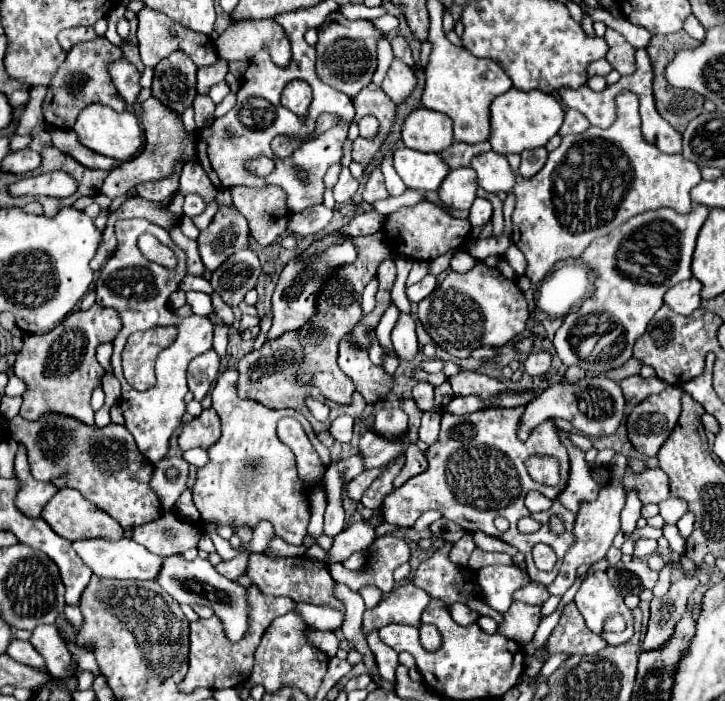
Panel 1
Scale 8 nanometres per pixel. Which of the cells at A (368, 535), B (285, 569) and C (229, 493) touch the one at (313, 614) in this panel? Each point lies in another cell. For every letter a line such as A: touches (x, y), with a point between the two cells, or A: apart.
A: apart
B: touches (321, 604)
C: apart

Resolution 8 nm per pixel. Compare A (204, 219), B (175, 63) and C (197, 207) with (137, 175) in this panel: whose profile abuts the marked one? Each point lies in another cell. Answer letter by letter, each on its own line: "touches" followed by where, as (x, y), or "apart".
A: apart
B: touches (165, 105)
C: apart

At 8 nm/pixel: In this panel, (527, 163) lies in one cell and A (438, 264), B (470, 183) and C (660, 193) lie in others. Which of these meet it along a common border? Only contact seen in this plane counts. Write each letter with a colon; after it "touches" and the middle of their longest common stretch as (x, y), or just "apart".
A: apart
B: apart
C: touches (537, 172)

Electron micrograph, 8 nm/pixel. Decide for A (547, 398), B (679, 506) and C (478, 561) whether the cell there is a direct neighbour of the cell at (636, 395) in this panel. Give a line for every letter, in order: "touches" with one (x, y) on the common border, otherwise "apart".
A: touches (623, 395)
B: apart
C: apart

